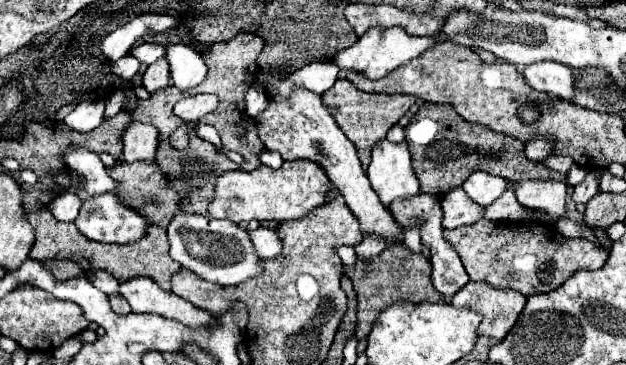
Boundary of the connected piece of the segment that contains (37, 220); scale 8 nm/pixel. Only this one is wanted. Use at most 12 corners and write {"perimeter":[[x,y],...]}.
{"perimeter":[[47,208],[29,212],[39,262],[69,258],[121,282],[151,278],[167,292],[181,264],[165,228],[139,242],[87,240]]}

